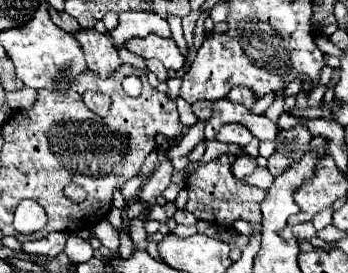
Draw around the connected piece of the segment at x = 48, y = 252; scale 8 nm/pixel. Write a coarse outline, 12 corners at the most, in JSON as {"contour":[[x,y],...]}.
{"contour":[[51,232],[45,238],[23,242],[23,252],[57,256],[67,232]]}

